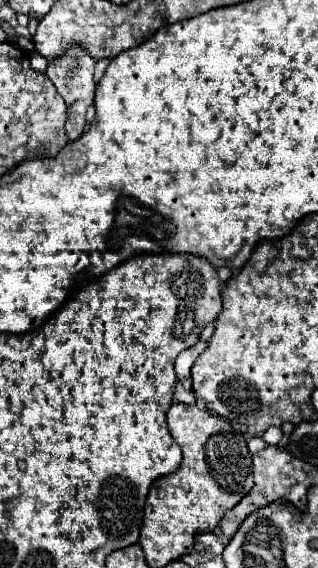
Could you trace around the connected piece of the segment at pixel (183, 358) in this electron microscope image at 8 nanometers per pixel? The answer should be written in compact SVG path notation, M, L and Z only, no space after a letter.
M199 341L196 345L188 350L184 350L178 358L176 358L176 376L182 382L182 386L186 390L192 390L192 378L190 378L190 366L194 364L196 358L207 348L208 343Z

